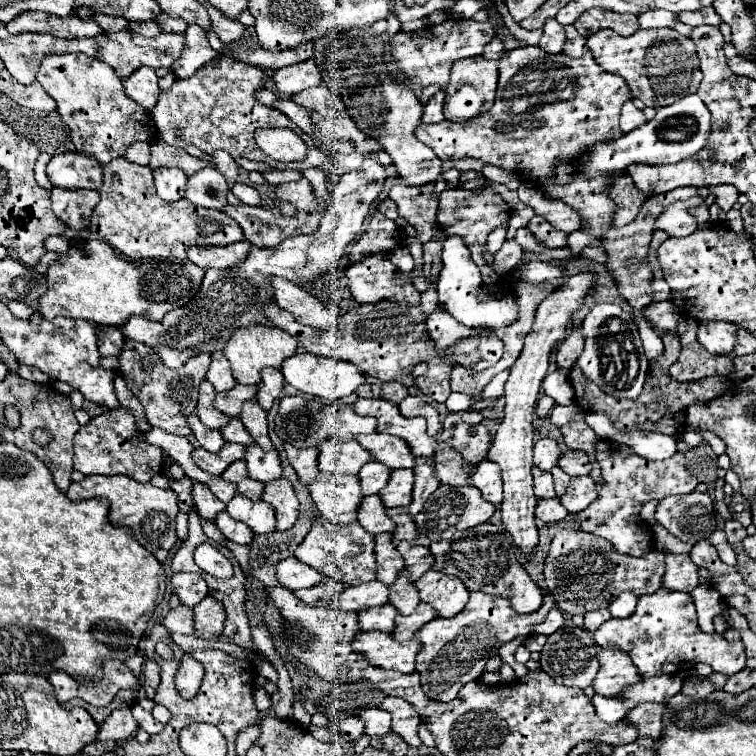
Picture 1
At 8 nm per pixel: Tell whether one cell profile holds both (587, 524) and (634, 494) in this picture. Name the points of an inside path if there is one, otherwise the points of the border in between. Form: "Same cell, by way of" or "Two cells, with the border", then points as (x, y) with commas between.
Same cell, by way of (605, 511)

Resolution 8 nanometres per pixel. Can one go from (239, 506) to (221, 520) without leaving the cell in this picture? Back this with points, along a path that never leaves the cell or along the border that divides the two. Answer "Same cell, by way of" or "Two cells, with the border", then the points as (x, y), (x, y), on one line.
Two cells, with the border (225, 510), (232, 519), (246, 524), (247, 528), (250, 528), (255, 536)

